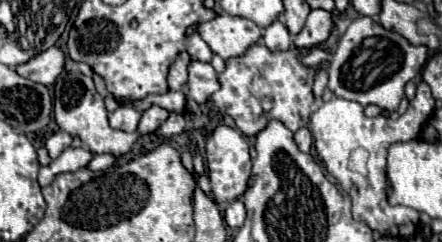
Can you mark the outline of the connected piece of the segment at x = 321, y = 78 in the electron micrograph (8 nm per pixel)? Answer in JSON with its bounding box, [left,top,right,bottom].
[314,70,328,100]

